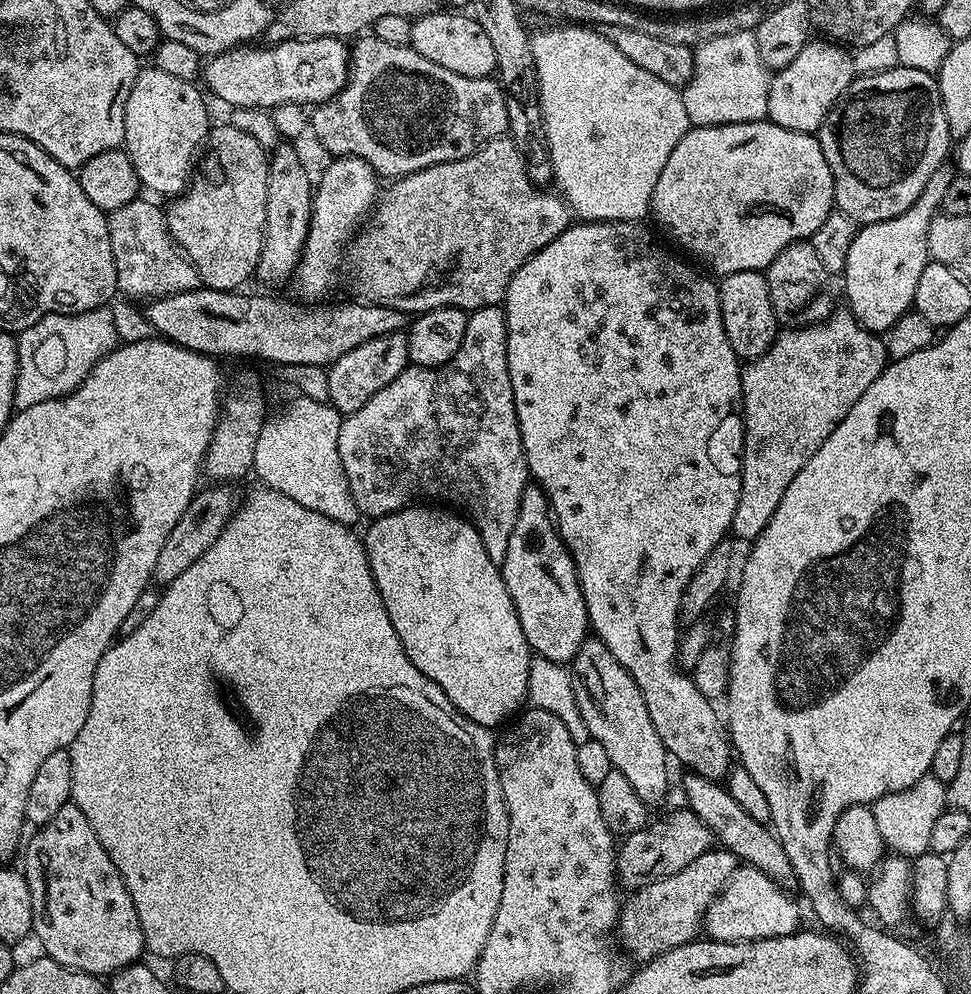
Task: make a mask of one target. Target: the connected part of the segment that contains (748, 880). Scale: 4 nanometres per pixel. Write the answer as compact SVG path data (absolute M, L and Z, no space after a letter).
M747 866L737 867L726 882L723 892L714 899L704 915L703 931L711 939L736 943L737 940L765 940L791 936L801 927L800 908L787 896L785 889L776 884L762 870Z

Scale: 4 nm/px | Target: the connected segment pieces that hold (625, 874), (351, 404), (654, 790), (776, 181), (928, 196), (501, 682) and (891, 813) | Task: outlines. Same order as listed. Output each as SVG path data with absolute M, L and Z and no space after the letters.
M680 806L677 812L664 816L661 820L653 819L647 826L637 832L627 833L624 841L619 841L616 858L618 884L621 889L635 890L642 886L650 886L650 882L658 882L670 874L678 874L694 858L706 854L713 847L712 832L688 807Z
M403 331L391 332L382 338L372 338L370 342L362 342L362 346L354 346L350 354L342 354L342 358L335 360L327 369L328 396L327 403L342 414L359 410L366 406L382 386L387 386L402 374L402 370L409 367L408 338Z
M586 638L580 644L578 654L570 661L574 698L578 698L578 710L582 710L582 722L586 722L589 737L597 740L606 750L613 769L626 774L626 782L634 786L642 802L649 806L660 804L668 796L668 764L670 757L664 750L662 738L658 738L658 730L654 730L654 722L650 722L650 710L646 710L646 698L642 690L638 690L638 682L610 654L610 650L598 638Z
M767 118L705 128L692 126L662 166L650 216L678 247L689 252L693 261L701 260L709 273L723 278L742 270L767 270L786 246L811 238L834 211L833 194L832 171L813 133L783 129Z
M945 166L930 174L930 182L922 194L902 214L877 224L865 224L857 231L846 254L842 271L844 296L848 299L847 311L866 330L877 334L887 333L889 328L913 307L914 290L918 290L918 278L930 263L928 231L930 222L941 211L940 203L950 186L954 172Z
M409 506L394 514L377 516L369 524L372 525L369 526L368 533L363 533L362 539L370 562L370 570L374 574L378 594L382 594L386 614L390 614L390 626L394 626L394 634L398 634L398 642L402 642L410 662L414 662L414 666L418 666L418 670L422 670L426 678L430 678L439 686L453 707L465 718L492 730L495 729L495 724L503 725L509 718L515 717L521 711L520 703L525 703L528 694L528 671L533 653L526 642L526 634L522 634L522 622L518 622L510 590L506 590L501 565L495 564L490 554L486 554L486 546L482 546L482 538L475 526L455 511L445 510L440 506Z
M929 772L913 787L888 792L873 801L871 810L874 820L889 851L906 858L915 858L930 850L931 827L934 826L935 819L947 807L946 790L947 785L940 779L934 778Z

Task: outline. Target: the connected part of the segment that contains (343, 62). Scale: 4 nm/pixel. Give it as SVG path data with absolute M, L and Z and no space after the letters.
M336 36L287 40L264 48L256 47L260 46L241 46L211 57L202 68L202 80L208 83L207 91L212 91L222 103L232 108L273 110L286 103L325 104L336 99L348 82L350 48Z

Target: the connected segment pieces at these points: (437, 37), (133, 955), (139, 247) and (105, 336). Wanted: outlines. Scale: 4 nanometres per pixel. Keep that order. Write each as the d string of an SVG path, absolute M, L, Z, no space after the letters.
M441 10L420 16L412 21L412 43L410 47L422 58L430 58L430 62L438 62L438 66L446 66L446 70L454 70L454 74L462 74L466 78L482 78L492 76L496 70L496 51L490 46L490 38L486 30L471 15L465 16L456 10Z
M69 803L50 818L50 822L39 825L32 837L27 837L22 871L30 886L30 898L34 906L32 932L40 939L43 955L49 956L75 972L89 972L92 976L111 977L112 973L137 963L145 955L142 922L138 922L138 910L126 890L122 874L110 862L110 854L98 842L94 826L86 822L86 814L77 804Z
M137 198L126 202L126 206L118 206L118 210L107 213L108 229L110 230L110 250L114 254L114 270L116 271L116 287L121 293L133 296L136 300L147 302L163 296L173 296L189 292L201 287L200 275L188 257L176 245L176 240L168 229L168 217L163 207L155 204L157 201Z
M107 307L91 308L88 312L51 312L19 333L16 341L18 374L14 390L16 412L38 402L56 400L76 391L91 370L113 348L117 347L116 320Z

